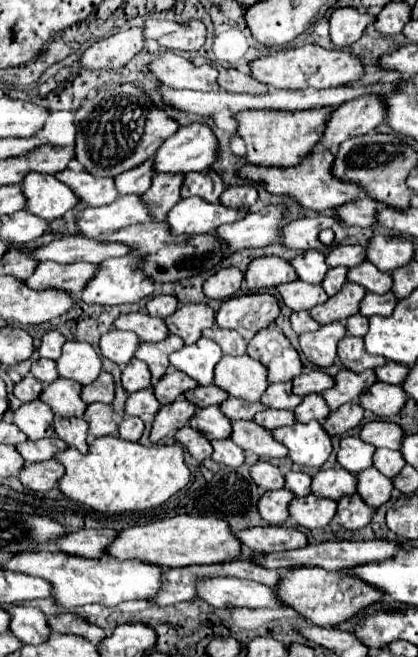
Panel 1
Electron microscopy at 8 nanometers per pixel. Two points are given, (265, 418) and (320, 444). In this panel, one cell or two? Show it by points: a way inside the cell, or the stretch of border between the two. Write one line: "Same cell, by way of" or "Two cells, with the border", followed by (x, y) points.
Two cells, with the border (272, 431), (276, 428), (281, 428), (284, 426), (293, 426), (296, 422)

